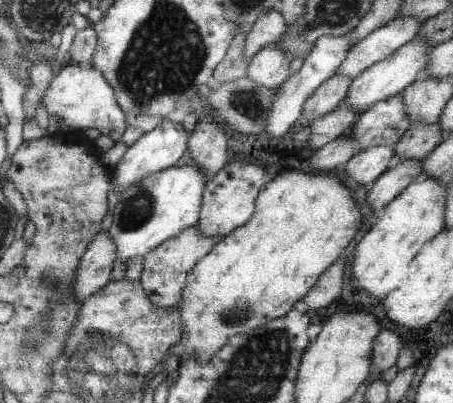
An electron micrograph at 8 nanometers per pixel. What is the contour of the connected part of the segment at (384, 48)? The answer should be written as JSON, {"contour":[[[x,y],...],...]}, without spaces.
{"contour":[[[401,17],[393,19],[369,33],[358,41],[347,54],[347,58],[337,66],[335,75],[347,75],[356,77],[375,62],[387,59],[399,47],[416,39],[423,21],[417,21],[415,17]]]}

